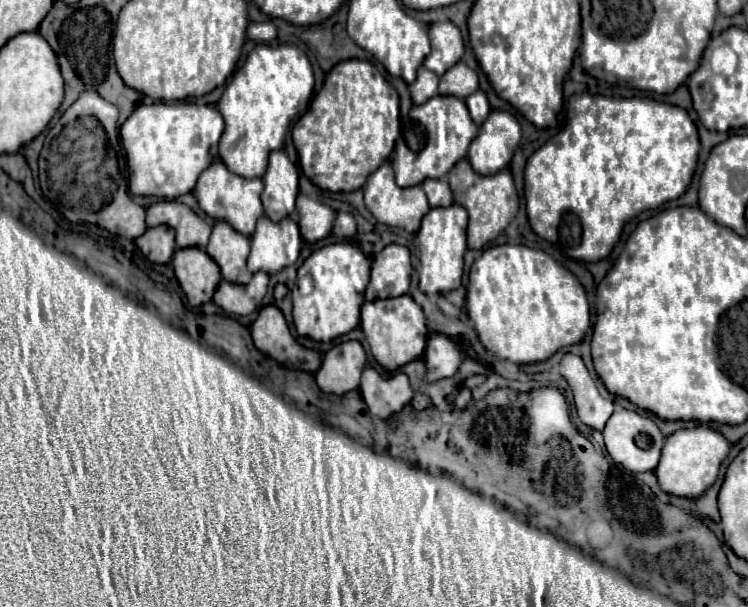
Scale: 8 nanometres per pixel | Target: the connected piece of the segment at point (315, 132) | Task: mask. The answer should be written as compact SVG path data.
M361 59L337 63L325 79L323 89L313 97L309 111L293 127L293 143L299 153L299 165L313 185L339 193L363 187L365 179L389 159L396 140L400 137L400 109L397 91L385 81L379 69Z

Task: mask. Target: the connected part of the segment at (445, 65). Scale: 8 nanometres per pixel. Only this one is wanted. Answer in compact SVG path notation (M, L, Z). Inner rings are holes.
M451 21L433 23L429 25L429 39L431 53L425 59L425 67L441 77L449 67L453 67L463 57L461 31Z

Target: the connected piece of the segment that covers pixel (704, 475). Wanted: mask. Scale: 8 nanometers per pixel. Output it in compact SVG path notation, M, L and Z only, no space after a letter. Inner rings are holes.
M703 425L675 431L673 435L667 437L661 453L661 463L655 467L659 487L665 493L671 493L677 497L687 497L687 499L701 497L717 481L721 463L729 455L729 447L731 447L729 441L721 433Z

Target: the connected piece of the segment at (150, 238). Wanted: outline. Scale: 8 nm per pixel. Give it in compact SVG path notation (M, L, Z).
M165 225L147 229L141 237L135 239L135 243L141 249L141 253L153 263L167 263L175 253L173 229Z

